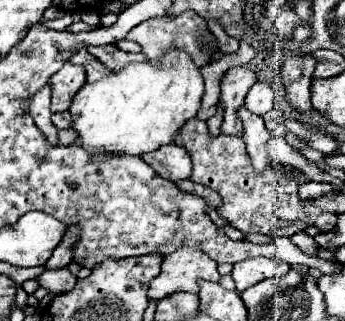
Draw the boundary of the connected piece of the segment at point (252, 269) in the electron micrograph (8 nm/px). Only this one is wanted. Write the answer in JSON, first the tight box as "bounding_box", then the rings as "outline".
{"bounding_box":[231,256,291,292],"outline":[[[257,256],[257,258],[245,260],[245,262],[237,262],[237,264],[233,266],[231,276],[233,276],[233,280],[235,280],[237,290],[243,292],[243,290],[247,290],[251,284],[257,284],[257,282],[267,280],[267,278],[285,276],[289,270],[291,270],[289,264],[283,264],[283,262],[275,262],[275,260]]]}

